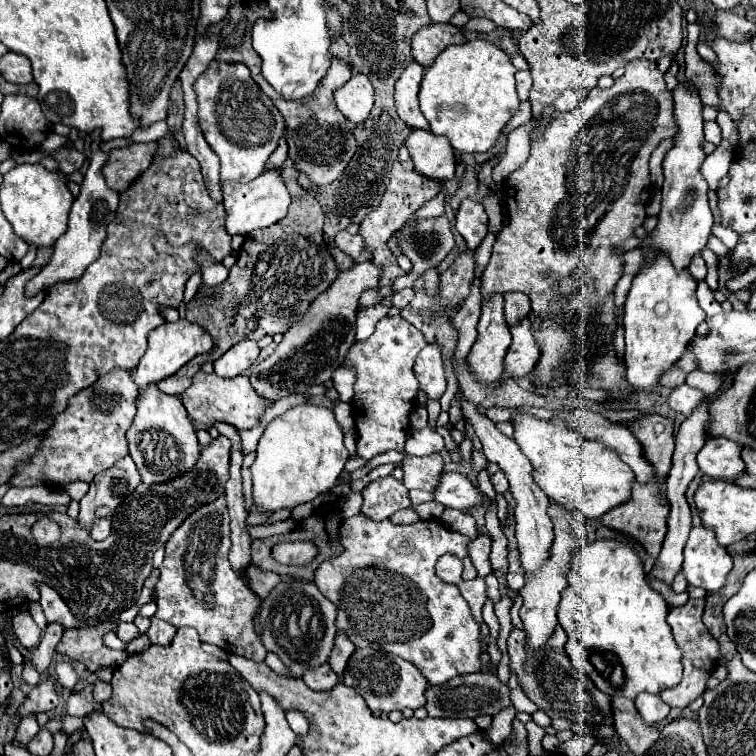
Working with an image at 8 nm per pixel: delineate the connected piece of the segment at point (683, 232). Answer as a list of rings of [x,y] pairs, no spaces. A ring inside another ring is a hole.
[[[683,80],[683,84],[677,84],[673,90],[675,100],[675,120],[679,126],[679,132],[675,136],[675,146],[667,152],[663,162],[663,202],[661,212],[657,216],[657,226],[651,234],[641,238],[639,248],[645,250],[645,262],[653,260],[653,256],[665,254],[673,262],[675,270],[681,272],[691,264],[691,258],[701,254],[701,250],[707,244],[707,238],[711,234],[713,226],[713,214],[707,200],[707,182],[701,176],[699,168],[705,160],[705,152],[701,150],[703,142],[703,116],[701,116],[701,98],[697,88]]]

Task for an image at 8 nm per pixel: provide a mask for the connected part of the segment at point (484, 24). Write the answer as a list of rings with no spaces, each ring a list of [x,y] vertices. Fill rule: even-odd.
[[[471,18],[465,26],[463,26],[463,30],[467,30],[467,32],[491,32],[491,30],[495,30],[497,26],[493,24],[493,22],[489,22],[489,20],[485,20],[485,18]]]

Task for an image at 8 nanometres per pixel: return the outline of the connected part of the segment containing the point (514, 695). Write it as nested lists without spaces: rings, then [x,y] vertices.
[[[511,671],[511,676],[508,682],[508,686],[510,688],[510,699],[512,701],[513,706],[518,712],[526,712],[530,715],[534,714],[539,708],[533,702],[531,702],[527,696],[525,696],[521,687],[519,686],[519,682],[517,680],[517,676],[513,674]]]

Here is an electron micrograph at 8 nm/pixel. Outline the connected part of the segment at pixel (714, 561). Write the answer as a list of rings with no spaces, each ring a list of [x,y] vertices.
[[[705,526],[691,528],[683,556],[683,574],[687,582],[713,592],[725,584],[725,578],[733,568],[731,556],[717,544],[715,532]]]

